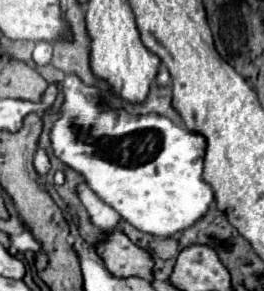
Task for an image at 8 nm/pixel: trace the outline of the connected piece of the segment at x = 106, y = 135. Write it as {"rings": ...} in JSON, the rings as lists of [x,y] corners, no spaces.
{"rings":[[[67,74],[63,82],[63,104],[59,118],[51,128],[51,148],[55,156],[71,170],[81,174],[87,186],[111,208],[119,212],[123,220],[141,232],[151,236],[171,236],[193,226],[213,202],[213,190],[203,180],[203,154],[205,138],[189,132],[183,126],[173,124],[161,114],[131,116],[125,110],[111,110],[99,104],[99,88],[85,84],[79,76]]]}

